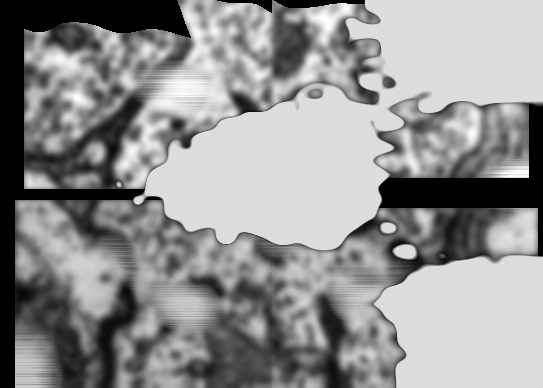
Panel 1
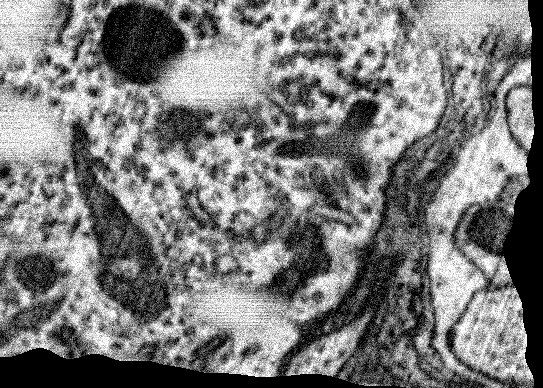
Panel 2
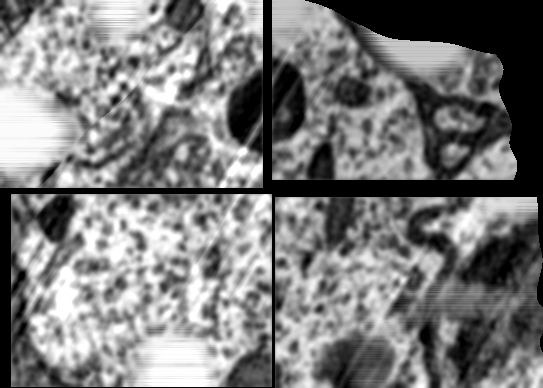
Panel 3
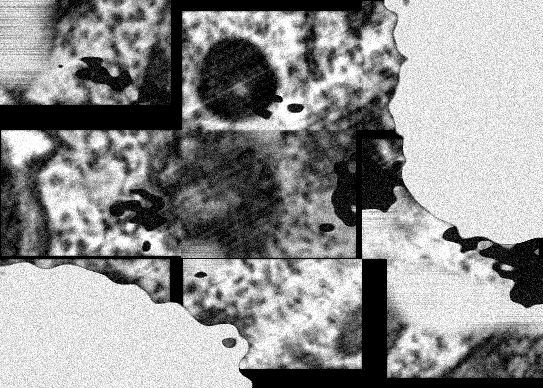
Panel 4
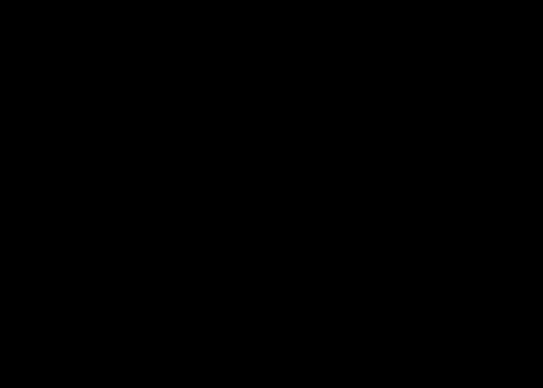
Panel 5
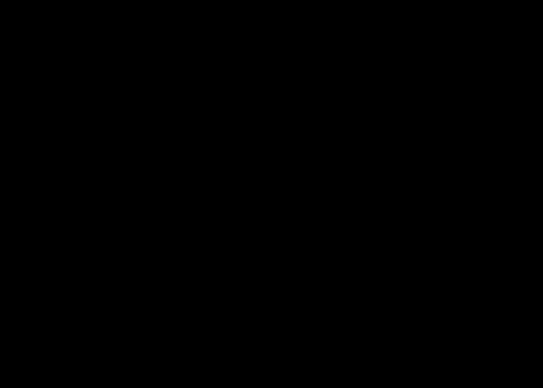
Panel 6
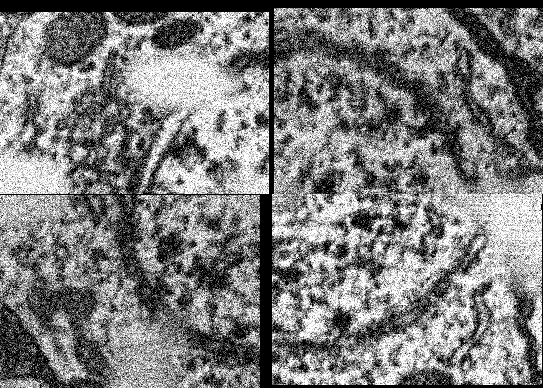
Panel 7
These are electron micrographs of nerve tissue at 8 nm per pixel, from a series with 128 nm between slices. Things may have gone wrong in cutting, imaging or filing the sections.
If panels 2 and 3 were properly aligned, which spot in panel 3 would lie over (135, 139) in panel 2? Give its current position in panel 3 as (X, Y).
(280, 222)

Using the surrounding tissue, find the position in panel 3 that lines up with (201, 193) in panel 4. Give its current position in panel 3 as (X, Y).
(287, 241)

